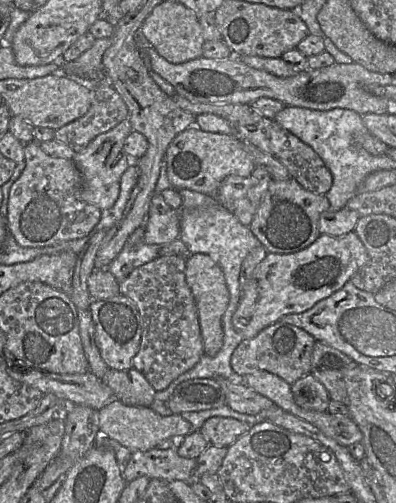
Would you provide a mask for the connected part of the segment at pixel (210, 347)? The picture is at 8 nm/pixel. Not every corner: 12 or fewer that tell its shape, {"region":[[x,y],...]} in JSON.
{"region":[[211,256],[186,257],[204,354],[223,345],[229,304],[224,273]]}

